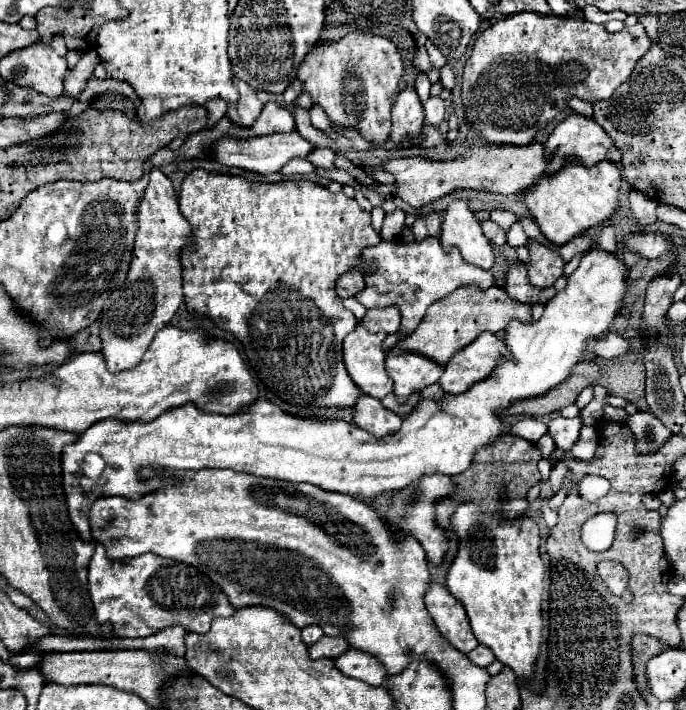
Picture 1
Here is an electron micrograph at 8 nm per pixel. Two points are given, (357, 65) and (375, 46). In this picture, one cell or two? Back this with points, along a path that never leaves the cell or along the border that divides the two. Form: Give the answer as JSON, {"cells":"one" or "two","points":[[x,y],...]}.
{"cells":"one","points":[[363,62]]}

